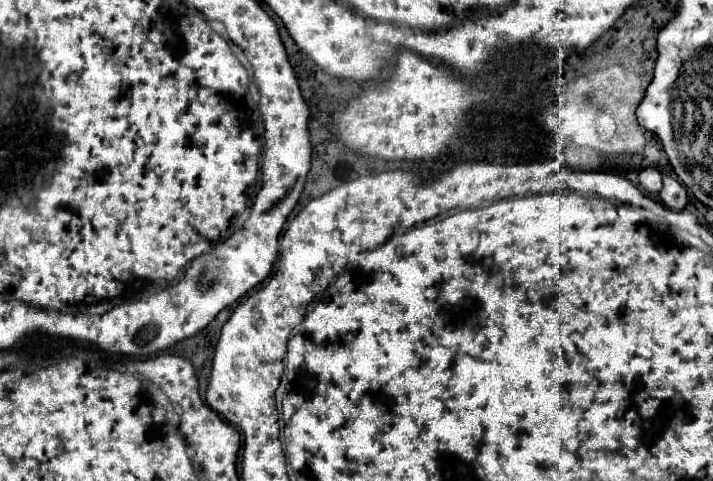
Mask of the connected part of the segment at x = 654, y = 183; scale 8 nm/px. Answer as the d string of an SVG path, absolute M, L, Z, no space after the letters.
M653 166L641 170L641 172L639 172L639 184L641 184L645 190L653 192L653 194L659 192L659 190L661 190L661 174L659 174L659 170L653 168Z

